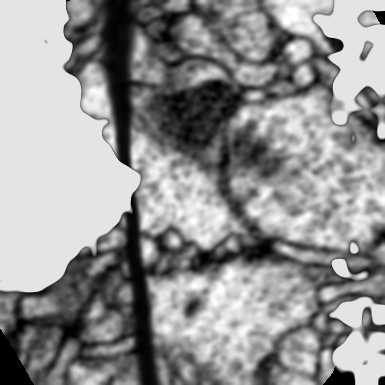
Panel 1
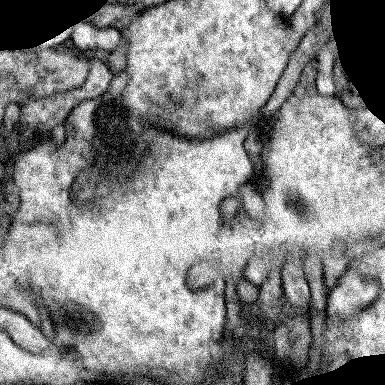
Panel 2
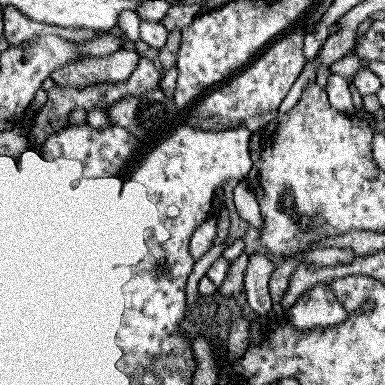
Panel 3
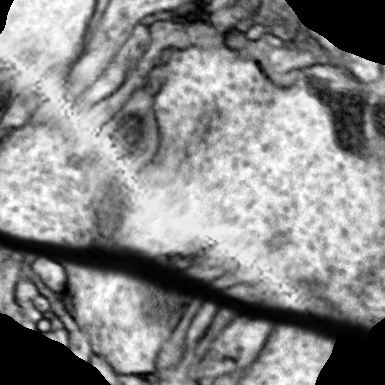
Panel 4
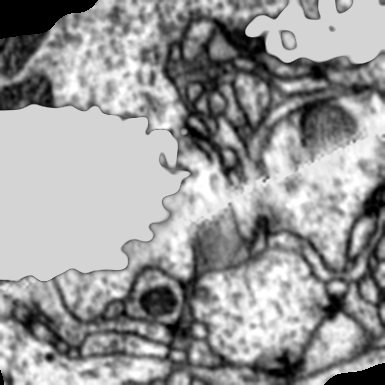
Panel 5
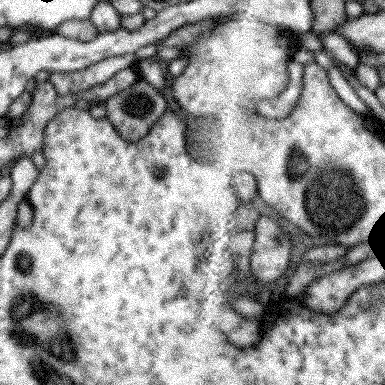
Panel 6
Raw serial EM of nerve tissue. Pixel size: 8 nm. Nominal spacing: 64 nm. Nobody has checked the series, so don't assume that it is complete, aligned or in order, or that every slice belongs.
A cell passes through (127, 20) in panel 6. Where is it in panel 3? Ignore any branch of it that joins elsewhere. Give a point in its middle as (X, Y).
(155, 35)

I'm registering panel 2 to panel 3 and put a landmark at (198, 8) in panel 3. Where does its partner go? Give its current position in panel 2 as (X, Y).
(145, 5)

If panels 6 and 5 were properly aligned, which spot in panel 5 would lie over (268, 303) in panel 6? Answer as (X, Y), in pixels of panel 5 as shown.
(238, 54)

